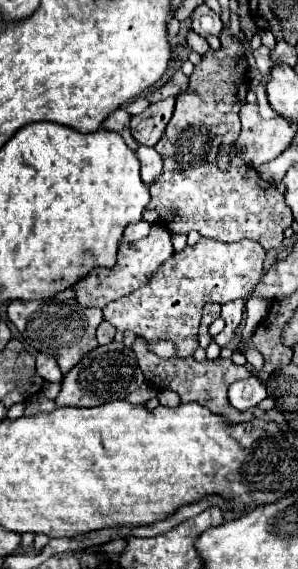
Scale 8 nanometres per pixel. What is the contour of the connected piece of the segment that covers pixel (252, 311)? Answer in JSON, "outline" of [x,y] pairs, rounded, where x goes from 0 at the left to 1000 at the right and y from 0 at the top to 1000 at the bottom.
{"outline":[[[836,522],[829,525],[829,564],[822,564],[815,589],[809,589],[815,603],[829,603],[842,596],[842,585],[883,564],[896,547],[903,547],[903,529],[896,525],[883,525],[883,522]]]}

